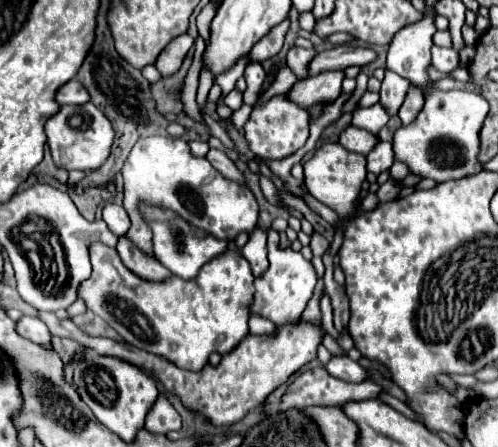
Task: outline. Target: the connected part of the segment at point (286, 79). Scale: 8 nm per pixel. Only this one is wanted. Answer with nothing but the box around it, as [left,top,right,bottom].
[258,66,296,104]

